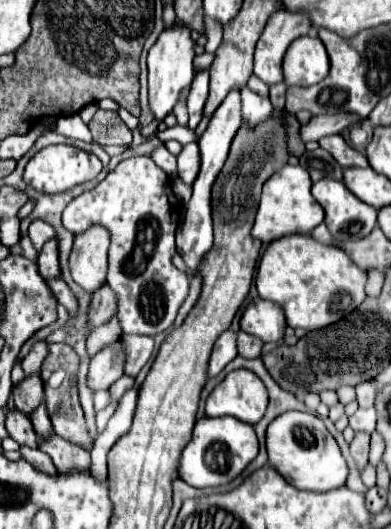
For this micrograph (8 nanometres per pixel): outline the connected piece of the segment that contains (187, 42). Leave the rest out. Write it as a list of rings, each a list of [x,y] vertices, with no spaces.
[[[177,25],[175,29],[165,29],[157,43],[149,49],[147,55],[147,67],[149,67],[149,109],[153,113],[153,119],[163,121],[173,107],[179,103],[181,91],[187,89],[195,77],[195,69],[193,69],[193,41],[191,41],[191,33],[185,31],[185,27]]]

